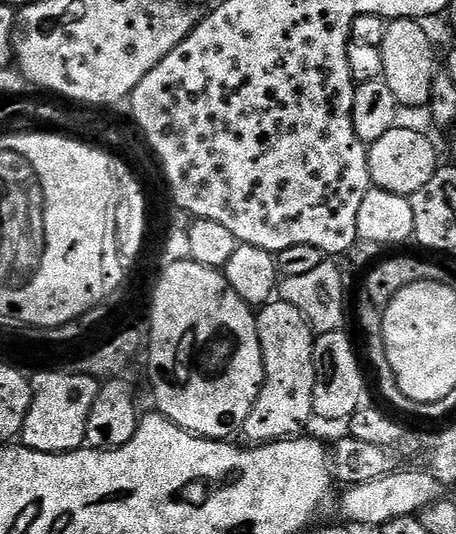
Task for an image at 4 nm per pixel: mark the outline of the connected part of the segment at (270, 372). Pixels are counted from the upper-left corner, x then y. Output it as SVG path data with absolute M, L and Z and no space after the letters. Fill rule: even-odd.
M279 298L263 305L255 313L256 329L264 359L264 381L258 398L250 410L242 429L247 443L252 446L273 444L276 440L301 435L304 423L314 413L314 346L316 341L306 318L294 306Z

